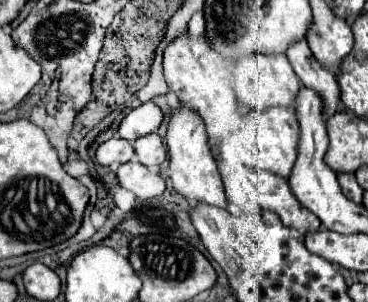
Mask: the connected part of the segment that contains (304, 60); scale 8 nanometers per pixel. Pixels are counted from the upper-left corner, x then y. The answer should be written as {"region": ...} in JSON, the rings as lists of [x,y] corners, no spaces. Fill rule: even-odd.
{"region":[[[302,38],[298,42],[292,42],[288,46],[288,50],[286,50],[286,56],[288,56],[294,72],[302,80],[302,84],[312,88],[312,90],[316,90],[322,96],[322,100],[324,100],[326,114],[332,114],[336,102],[340,100],[338,82],[336,82],[334,74],[330,74],[326,70],[326,66],[322,66],[314,58],[314,54],[310,54],[306,38]]]}

